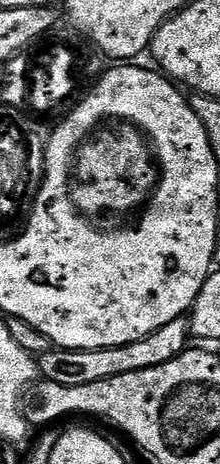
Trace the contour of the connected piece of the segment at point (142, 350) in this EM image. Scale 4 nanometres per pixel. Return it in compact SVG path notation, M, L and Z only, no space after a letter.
M180 317L167 323L167 327L159 327L159 331L155 331L135 343L127 343L123 347L107 347L106 349L50 348L49 352L40 354L39 373L44 380L59 383L63 387L83 387L83 383L99 383L103 379L111 379L115 375L127 375L131 371L159 367L184 353L190 341L191 330L188 320Z

